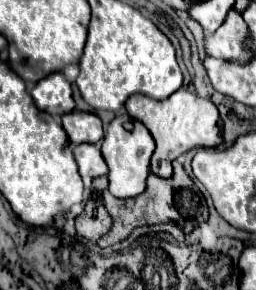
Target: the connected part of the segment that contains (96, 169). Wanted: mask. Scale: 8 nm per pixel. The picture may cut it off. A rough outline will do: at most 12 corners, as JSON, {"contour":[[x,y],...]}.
{"contour":[[78,144],[74,158],[84,182],[108,172],[96,144]]}

